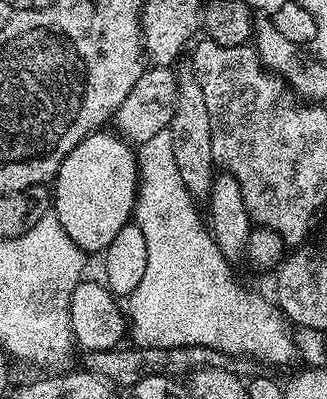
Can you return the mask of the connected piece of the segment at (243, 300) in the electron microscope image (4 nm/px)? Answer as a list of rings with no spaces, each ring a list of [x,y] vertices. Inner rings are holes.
[[[169,130],[155,134],[148,138],[148,142],[137,145],[136,155],[138,158],[138,200],[134,203],[133,219],[136,221],[139,230],[144,234],[148,246],[148,266],[144,266],[144,278],[140,278],[140,286],[128,298],[128,336],[139,348],[175,348],[176,346],[208,346],[212,350],[220,350],[225,356],[231,358],[249,358],[255,362],[267,360],[270,364],[290,364],[298,356],[297,346],[294,344],[294,332],[289,320],[283,316],[269,299],[257,296],[254,292],[245,292],[238,285],[234,277],[231,261],[224,258],[224,254],[214,241],[211,229],[198,221],[196,201],[189,190],[184,186],[184,178],[180,178],[180,169],[176,166],[176,154],[172,150],[172,134]]]

